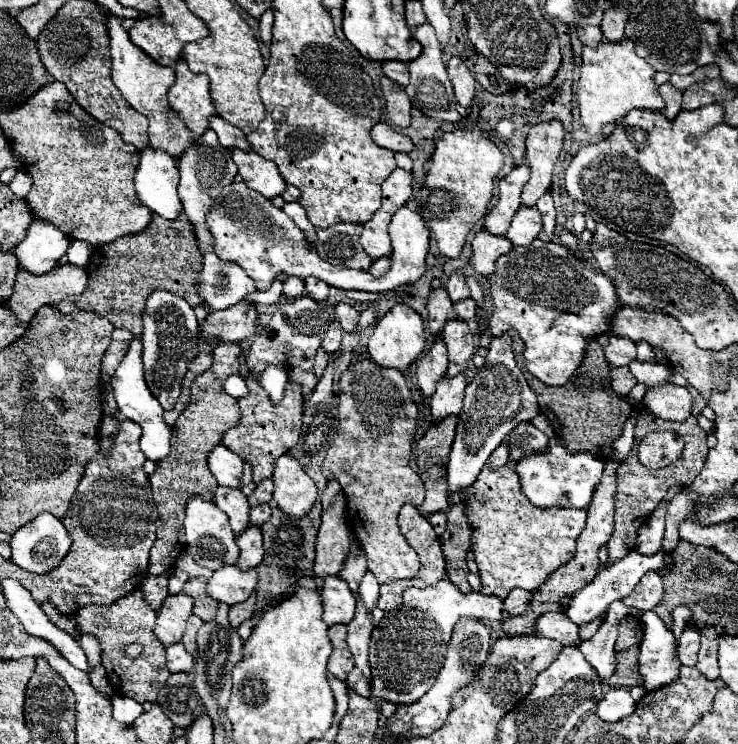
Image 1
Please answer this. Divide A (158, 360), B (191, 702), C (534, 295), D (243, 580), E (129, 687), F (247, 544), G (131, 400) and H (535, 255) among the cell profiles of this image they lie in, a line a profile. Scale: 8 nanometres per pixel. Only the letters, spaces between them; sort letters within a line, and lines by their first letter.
A
B
C H
D
E
F
G

